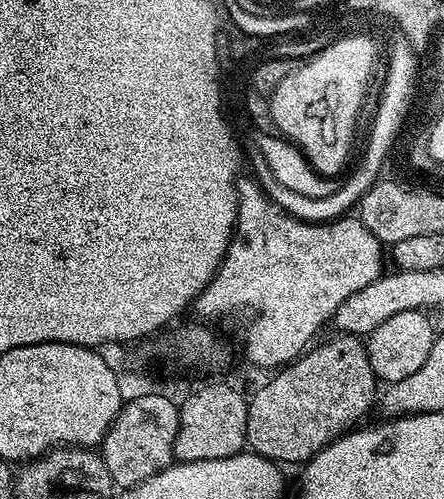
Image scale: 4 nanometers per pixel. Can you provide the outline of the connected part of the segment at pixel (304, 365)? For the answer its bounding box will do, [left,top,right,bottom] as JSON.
[245,334,379,466]

